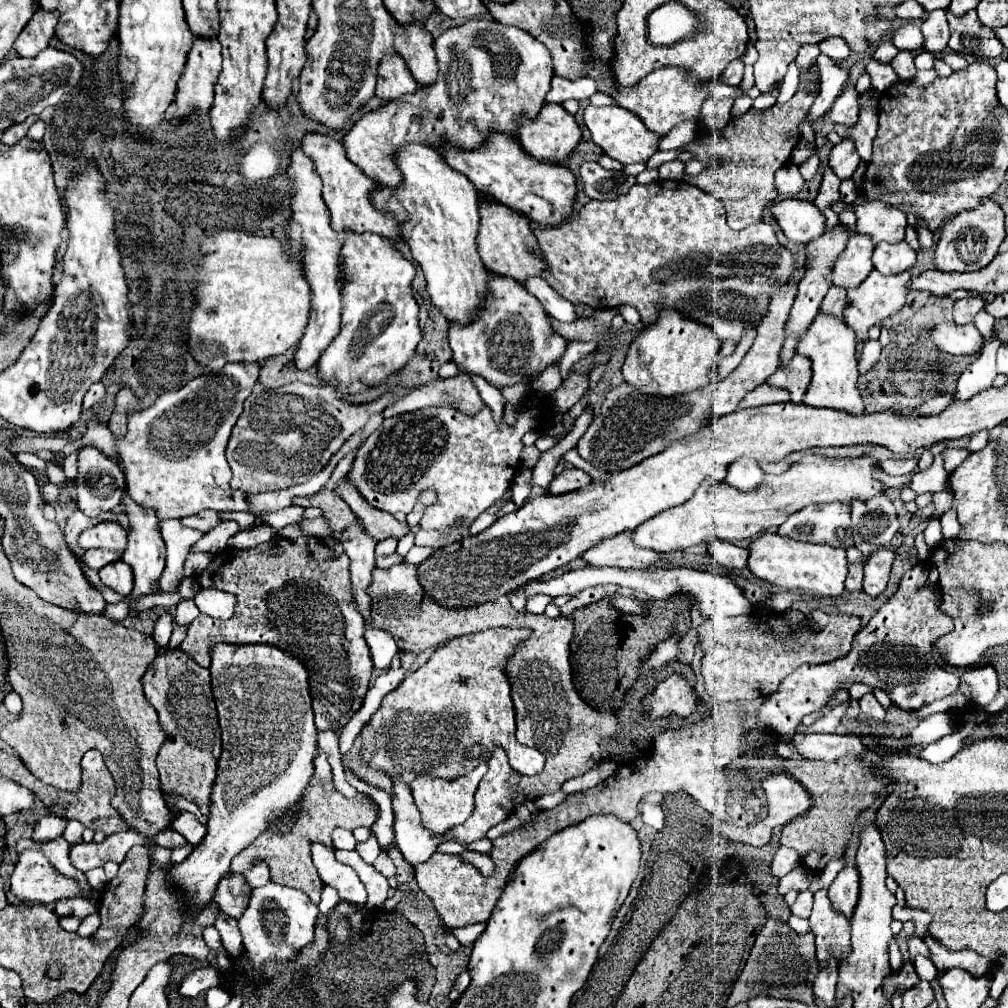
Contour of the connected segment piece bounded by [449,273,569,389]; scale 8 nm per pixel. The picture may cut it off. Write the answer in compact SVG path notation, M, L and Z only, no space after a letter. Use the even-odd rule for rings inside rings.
M489 273L489 279L487 303L479 311L477 321L465 327L449 327L453 361L461 373L479 375L497 389L511 387L515 383L531 383L533 377L563 357L569 341L551 327L543 305L523 285L515 285L515 281L495 277L493 273Z

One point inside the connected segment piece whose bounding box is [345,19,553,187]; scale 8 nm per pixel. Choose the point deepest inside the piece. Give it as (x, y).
(488, 77)

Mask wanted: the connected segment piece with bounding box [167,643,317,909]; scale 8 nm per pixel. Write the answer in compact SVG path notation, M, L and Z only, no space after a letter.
M217 643L217 645L211 645L209 655L211 655L211 667L209 667L209 671L211 671L211 689L213 689L213 697L215 697L215 703L217 703L217 711L219 711L219 725L221 725L221 739L223 739L223 751L221 751L219 769L217 769L217 781L215 781L213 795L211 795L211 815L209 815L209 821L207 821L207 835L203 837L203 841L193 849L193 853L183 863L177 863L167 875L169 883L183 891L189 909L199 909L199 907L207 905L213 899L219 881L229 873L231 859L237 853L241 853L245 847L249 847L273 821L277 821L301 797L301 793L305 791L309 779L313 777L313 759L317 755L317 729L315 729L315 723L313 723L313 709L311 709L311 695L309 695L309 673L307 673L307 667L295 655L291 655L287 651L281 651L279 647L273 647L273 645L265 645L265 643L259 643L259 645Z

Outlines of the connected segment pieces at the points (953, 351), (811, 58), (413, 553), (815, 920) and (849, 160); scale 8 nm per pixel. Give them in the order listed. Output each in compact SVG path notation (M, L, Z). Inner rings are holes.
M943 321L925 331L927 337L935 343L935 347L949 355L975 355L983 347L983 337L973 323L957 325Z
M803 45L803 49L799 49L799 55L795 57L795 63L801 71L807 71L811 65L815 65L817 57L819 57L817 45Z
M413 547L407 555L405 555L405 561L403 563L409 563L409 565L419 565L423 563L423 559L429 559L433 555L433 549L431 547Z
M827 891L815 893L813 913L809 917L811 931L815 933L817 945L817 961L819 965L827 965L827 959L833 957L841 963L851 953L851 927L845 917L839 917L831 909L831 901Z
M843 137L841 143L835 145L829 155L829 165L835 169L839 179L849 179L859 163L861 163L861 157L855 149L855 143L849 137Z

